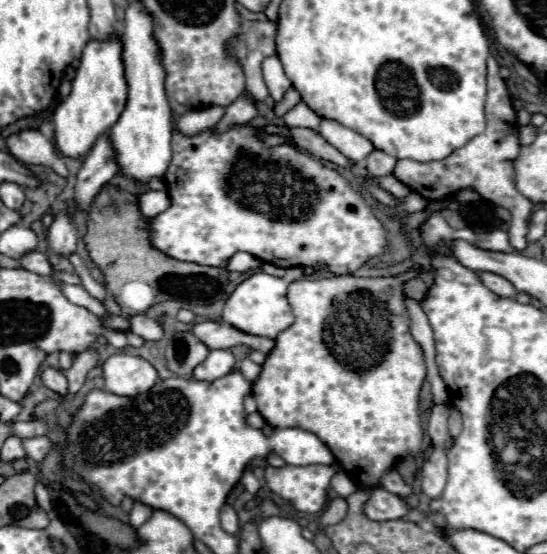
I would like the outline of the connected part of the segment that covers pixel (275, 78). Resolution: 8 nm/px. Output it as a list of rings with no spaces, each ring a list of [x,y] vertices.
[[[268,57],[268,61],[264,61],[264,81],[266,81],[270,97],[274,101],[280,101],[284,97],[284,91],[288,87],[292,87],[292,83],[286,77],[284,67],[282,67],[278,57]]]

